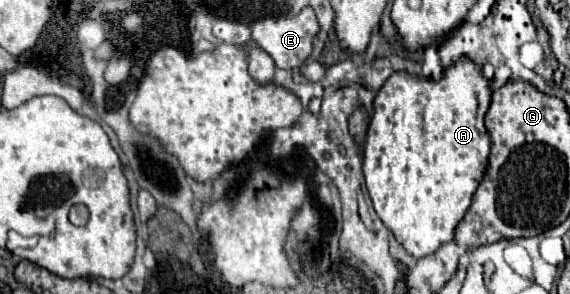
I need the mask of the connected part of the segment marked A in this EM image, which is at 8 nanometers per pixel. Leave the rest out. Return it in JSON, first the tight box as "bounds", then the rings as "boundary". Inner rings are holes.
{"bounds":[364,57,492,259],"boundary":[[[460,57],[454,65],[450,65],[448,69],[442,71],[440,79],[430,79],[430,77],[422,77],[422,75],[412,75],[408,71],[394,71],[386,83],[380,87],[380,91],[374,97],[374,113],[366,131],[366,141],[364,141],[364,177],[366,177],[366,187],[370,193],[370,199],[374,203],[374,211],[378,213],[378,217],[382,219],[382,223],[394,233],[396,241],[416,259],[434,253],[442,243],[450,241],[454,235],[454,227],[458,225],[458,221],[464,217],[464,213],[468,211],[472,197],[476,193],[476,189],[480,187],[482,179],[486,177],[488,171],[488,157],[490,157],[490,135],[484,127],[484,115],[488,111],[490,105],[490,93],[492,93],[492,81],[486,79],[482,65],[474,63],[470,57]]]}

